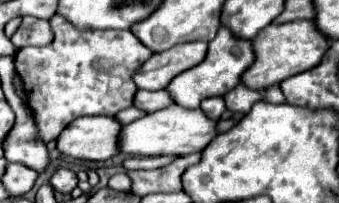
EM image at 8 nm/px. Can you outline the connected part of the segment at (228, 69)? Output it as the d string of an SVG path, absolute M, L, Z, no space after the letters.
M220 27L216 37L208 43L206 59L202 63L194 65L192 69L180 73L178 77L174 77L168 83L166 91L170 93L170 97L176 105L180 105L184 109L196 109L202 99L224 95L226 91L234 89L240 83L240 75L252 65L252 61L254 61L252 43L250 41L238 41L236 37L232 37L232 33L228 29Z

